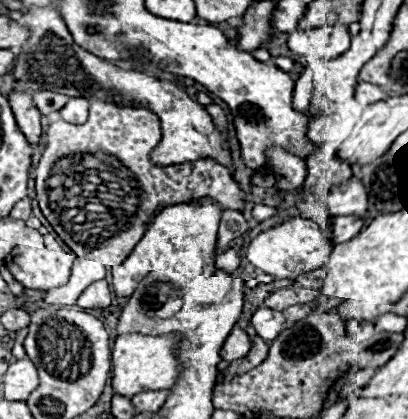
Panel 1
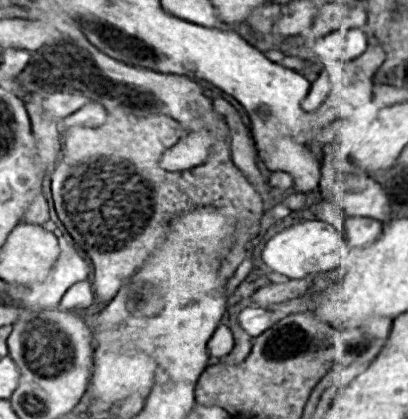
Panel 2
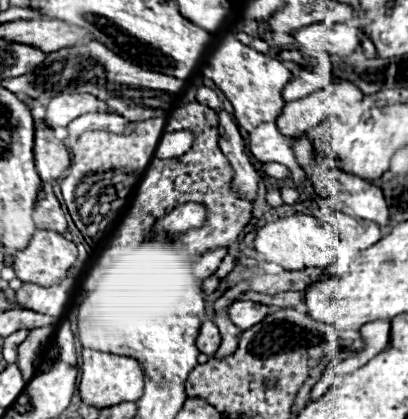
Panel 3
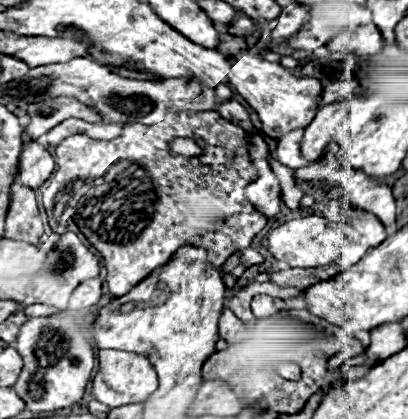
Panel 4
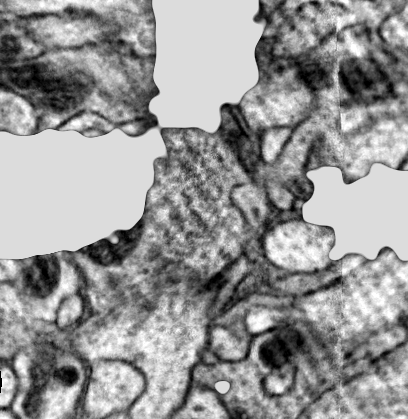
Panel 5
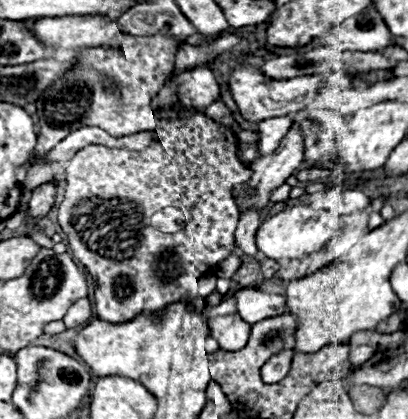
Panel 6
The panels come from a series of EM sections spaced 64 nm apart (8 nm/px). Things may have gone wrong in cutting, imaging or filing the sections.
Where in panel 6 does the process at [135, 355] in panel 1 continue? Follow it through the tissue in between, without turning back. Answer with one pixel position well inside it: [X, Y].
[120, 405]

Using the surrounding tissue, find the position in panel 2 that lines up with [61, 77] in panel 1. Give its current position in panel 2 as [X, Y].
[77, 79]

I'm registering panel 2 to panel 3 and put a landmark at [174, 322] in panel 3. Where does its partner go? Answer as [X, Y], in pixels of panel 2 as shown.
[190, 325]

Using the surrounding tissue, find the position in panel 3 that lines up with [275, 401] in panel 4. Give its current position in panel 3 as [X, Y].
[254, 414]

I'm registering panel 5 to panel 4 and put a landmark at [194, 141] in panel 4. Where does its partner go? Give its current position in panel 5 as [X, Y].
[187, 150]

